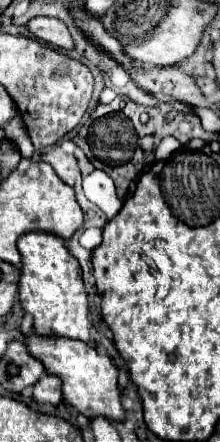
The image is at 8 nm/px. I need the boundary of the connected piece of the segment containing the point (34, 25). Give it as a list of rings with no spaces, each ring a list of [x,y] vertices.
[[[34,16],[28,20],[26,28],[42,42],[46,42],[48,46],[56,48],[56,50],[72,50],[74,48],[74,40],[66,28],[64,22],[56,20],[56,18],[48,18],[48,16]]]

